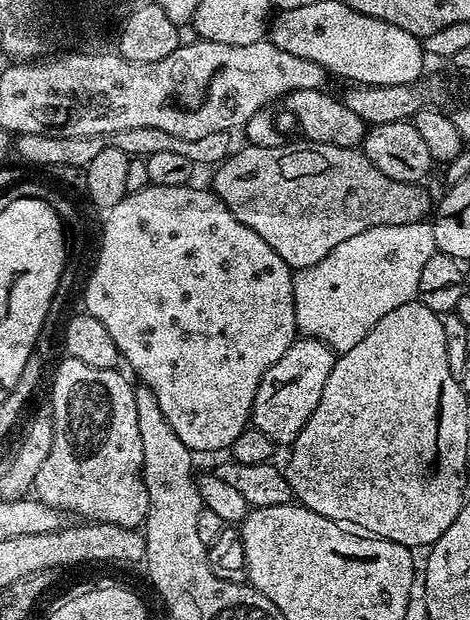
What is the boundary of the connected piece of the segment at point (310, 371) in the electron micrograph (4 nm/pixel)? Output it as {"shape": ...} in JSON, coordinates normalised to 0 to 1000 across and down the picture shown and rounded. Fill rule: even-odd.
{"shape":[[[643,542],[619,555],[613,568],[562,600],[562,613],[553,613],[545,626],[545,645],[532,666],[538,692],[562,697],[585,716],[621,716],[638,690],[655,684],[655,671],[672,665],[672,652],[681,652],[681,632],[689,632],[713,576],[713,566],[670,545]]]}

